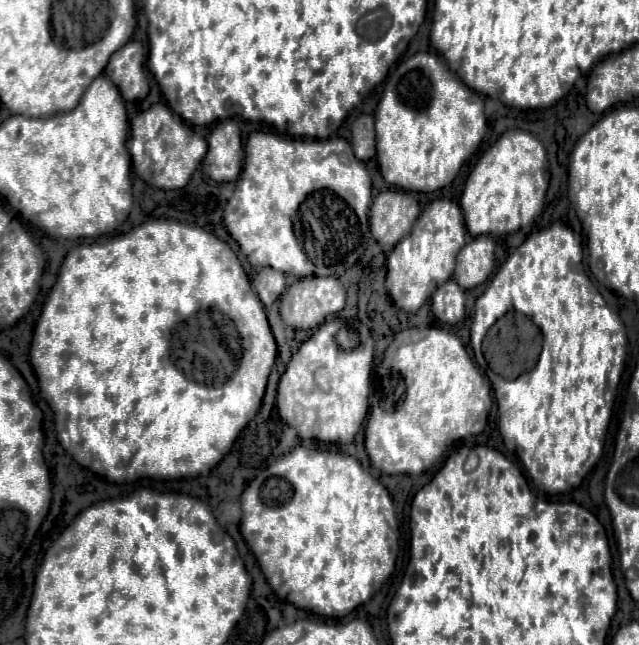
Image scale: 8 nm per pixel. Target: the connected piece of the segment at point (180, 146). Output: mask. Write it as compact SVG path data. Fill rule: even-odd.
M164 103L152 105L148 111L132 119L132 137L127 141L135 174L152 187L180 189L185 187L206 155L206 141L196 135L190 125L172 113ZM142 161L142 163L140 163ZM146 163L146 165L144 165ZM156 169L156 173L154 173Z

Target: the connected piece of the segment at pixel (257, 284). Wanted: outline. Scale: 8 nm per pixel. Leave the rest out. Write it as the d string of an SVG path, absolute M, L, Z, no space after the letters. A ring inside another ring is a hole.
M264 267L262 271L258 271L252 279L252 285L254 289L258 291L262 303L266 307L272 307L272 303L280 297L280 293L284 291L284 285L286 285L286 277L282 271L276 271L276 269L270 269L270 267Z

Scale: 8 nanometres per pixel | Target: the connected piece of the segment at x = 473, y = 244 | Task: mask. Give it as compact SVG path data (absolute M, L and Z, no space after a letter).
M474 237L466 243L466 247L458 253L454 279L462 289L472 289L494 272L495 242L492 237Z

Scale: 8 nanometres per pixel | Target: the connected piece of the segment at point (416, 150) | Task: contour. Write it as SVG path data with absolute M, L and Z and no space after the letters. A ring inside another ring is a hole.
M416 53L386 79L376 111L376 151L386 183L432 193L454 181L462 163L478 149L486 131L484 101L466 87L440 55Z

